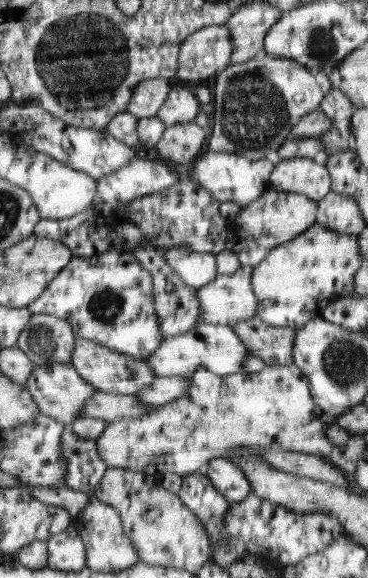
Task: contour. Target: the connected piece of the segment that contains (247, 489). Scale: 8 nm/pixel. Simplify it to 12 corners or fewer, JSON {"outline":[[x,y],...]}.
{"outline":[[213,459],[204,471],[229,503],[253,494],[246,473]]}

